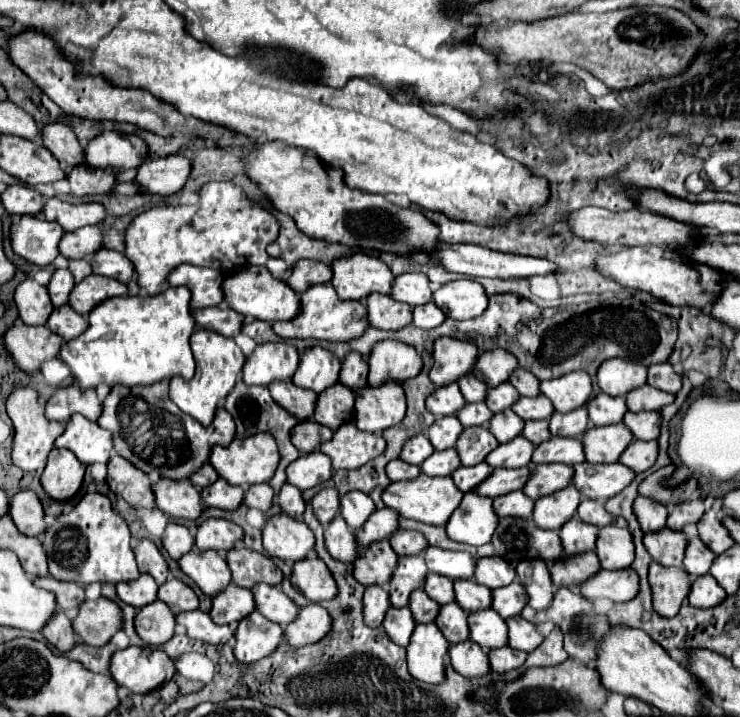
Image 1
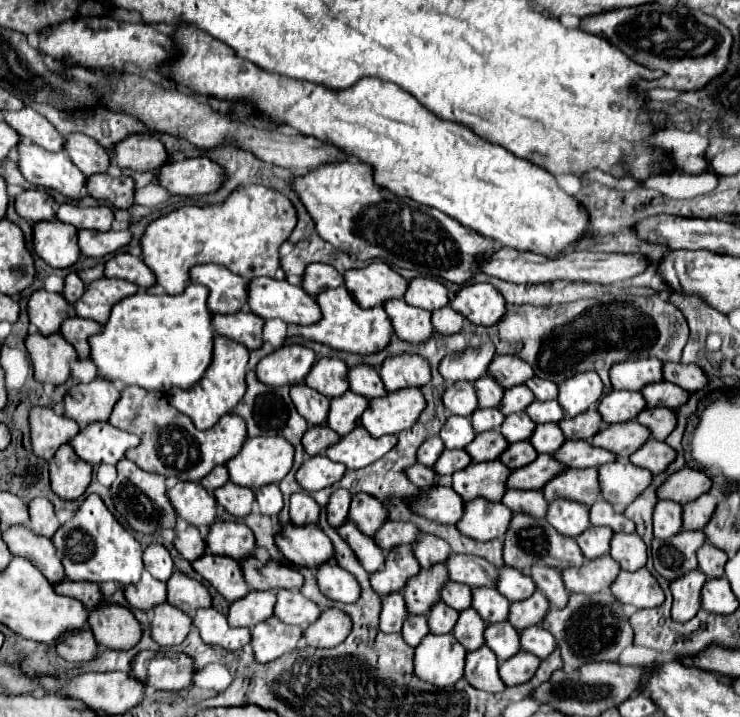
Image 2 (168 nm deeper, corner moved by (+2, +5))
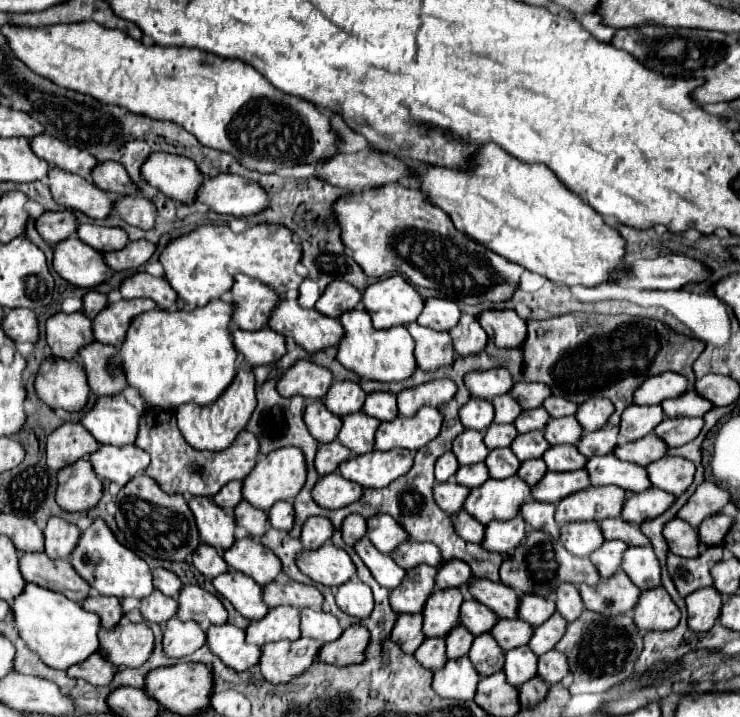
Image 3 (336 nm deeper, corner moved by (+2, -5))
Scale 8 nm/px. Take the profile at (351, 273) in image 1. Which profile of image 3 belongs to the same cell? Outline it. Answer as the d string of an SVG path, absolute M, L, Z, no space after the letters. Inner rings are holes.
M399 274L371 284L361 294L363 306L369 312L375 328L405 326L415 322L423 308L423 298Z

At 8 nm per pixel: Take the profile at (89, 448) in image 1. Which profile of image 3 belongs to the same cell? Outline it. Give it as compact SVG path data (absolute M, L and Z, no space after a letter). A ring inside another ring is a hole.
M133 444L127 446L103 446L89 456L95 474L101 480L127 484L135 474L141 474L149 466L149 454Z

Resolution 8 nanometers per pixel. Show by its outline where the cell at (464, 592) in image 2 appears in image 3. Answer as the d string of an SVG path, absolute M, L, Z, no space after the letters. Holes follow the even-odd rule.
M465 600L461 604L461 624L473 634L481 634L481 632L489 632L495 624L497 616L483 604L479 604L477 600Z

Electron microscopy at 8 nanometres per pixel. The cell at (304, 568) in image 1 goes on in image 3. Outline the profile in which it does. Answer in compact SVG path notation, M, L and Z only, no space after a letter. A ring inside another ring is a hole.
M359 578L349 580L349 584L341 584L341 588L335 590L335 602L337 606L359 620L367 618L373 610L373 594L367 584L363 584Z

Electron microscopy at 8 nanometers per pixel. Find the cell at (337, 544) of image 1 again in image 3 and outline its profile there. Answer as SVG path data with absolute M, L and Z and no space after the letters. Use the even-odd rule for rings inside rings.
M365 538L365 540L359 540L355 546L355 552L359 554L359 558L365 562L365 566L371 570L373 578L383 584L385 588L393 590L401 584L401 580L405 578L405 570L399 568L387 554L381 554L377 552L377 548Z

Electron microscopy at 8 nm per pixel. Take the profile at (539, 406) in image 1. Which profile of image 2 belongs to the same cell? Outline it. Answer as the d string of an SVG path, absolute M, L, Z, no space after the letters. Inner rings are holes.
M535 400L533 406L529 406L529 410L525 410L525 412L537 424L547 424L547 422L557 424L557 422L565 420L565 410L559 406L557 400L553 400L553 402L539 402L539 400Z

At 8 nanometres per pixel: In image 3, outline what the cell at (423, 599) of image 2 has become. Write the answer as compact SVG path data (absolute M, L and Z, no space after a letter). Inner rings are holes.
M459 588L435 590L425 602L425 612L421 612L425 636L445 636L451 628L455 628L459 624L461 602L463 594Z

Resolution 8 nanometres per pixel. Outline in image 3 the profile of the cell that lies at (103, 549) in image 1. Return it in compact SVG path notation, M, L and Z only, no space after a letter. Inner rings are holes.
M97 518L93 524L81 532L81 540L77 542L77 548L73 550L73 556L69 558L75 572L87 580L91 590L97 590L101 596L117 596L117 598L145 598L153 592L151 582L151 570L145 560L141 560L135 552L125 548L109 530L105 520Z

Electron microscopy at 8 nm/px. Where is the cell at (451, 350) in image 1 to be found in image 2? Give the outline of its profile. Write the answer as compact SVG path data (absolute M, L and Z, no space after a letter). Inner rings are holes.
M485 344L479 350L471 352L463 352L459 356L447 356L443 358L439 372L443 374L443 378L453 384L459 380L467 380L467 382L475 382L481 376L487 374L487 368L491 364L491 360L495 358L495 346L493 344Z

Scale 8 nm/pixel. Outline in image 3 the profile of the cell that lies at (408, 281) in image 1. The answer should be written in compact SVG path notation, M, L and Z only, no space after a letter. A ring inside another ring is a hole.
M427 298L425 308L417 318L417 324L439 330L439 332L449 332L459 322L459 316L461 316L461 310L453 300Z

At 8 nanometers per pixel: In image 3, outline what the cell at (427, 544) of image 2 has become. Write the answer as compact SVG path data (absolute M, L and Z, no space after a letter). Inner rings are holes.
M445 560L441 568L437 568L437 588L467 588L473 580L471 568L463 560Z

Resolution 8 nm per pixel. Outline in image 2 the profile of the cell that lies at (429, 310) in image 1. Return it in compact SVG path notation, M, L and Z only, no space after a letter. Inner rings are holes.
M451 306L445 310L433 310L433 326L439 334L457 334L467 324L467 318L457 314Z

